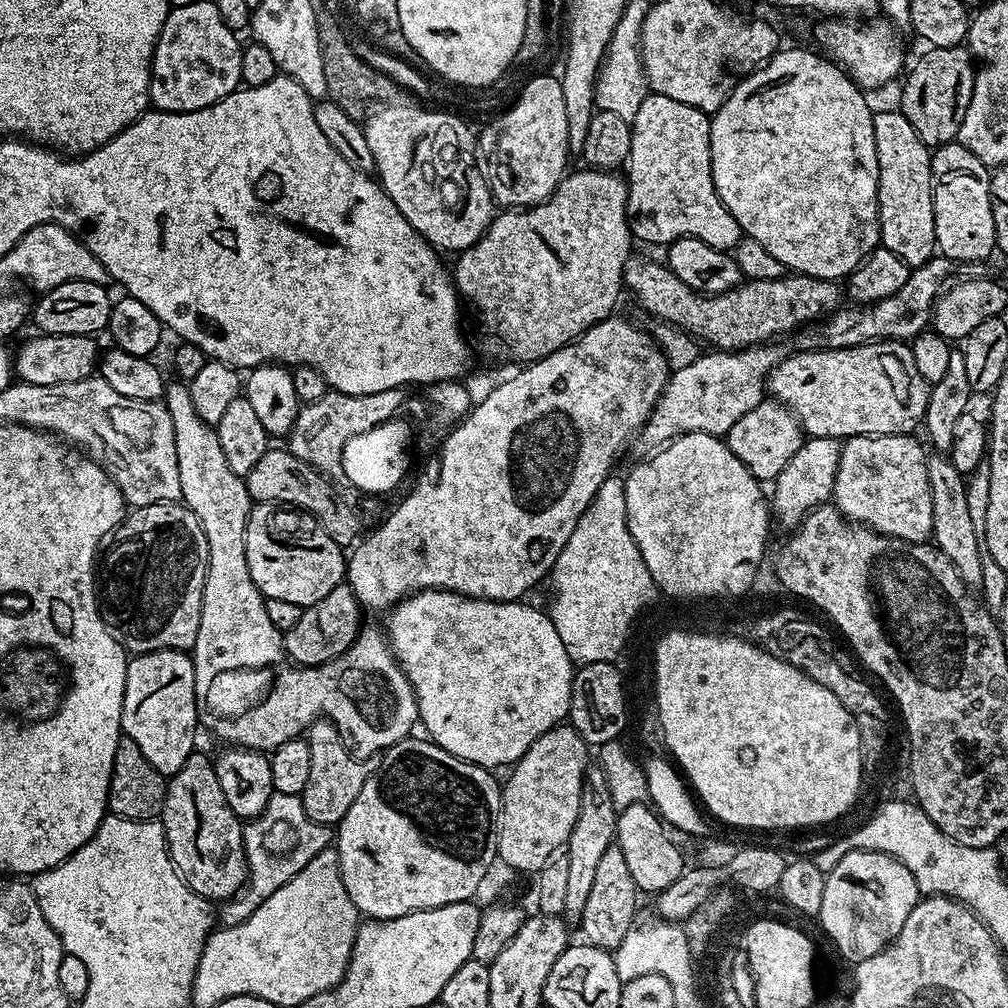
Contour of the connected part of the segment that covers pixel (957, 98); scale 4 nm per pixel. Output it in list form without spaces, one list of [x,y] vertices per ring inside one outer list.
[[[929,47],[924,51],[928,52],[921,54],[920,61],[912,68],[912,73],[910,73],[910,68],[907,75],[903,77],[903,80],[905,79],[904,89],[900,92],[898,111],[906,118],[906,122],[910,122],[910,126],[914,126],[914,130],[918,130],[918,138],[922,138],[924,145],[930,150],[935,150],[941,148],[944,144],[951,144],[956,140],[958,130],[962,126],[962,118],[966,118],[966,106],[970,106],[970,94],[974,94],[976,69],[972,54],[967,47]]]

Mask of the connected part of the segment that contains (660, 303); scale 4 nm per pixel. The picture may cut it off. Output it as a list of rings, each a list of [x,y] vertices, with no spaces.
[[[629,259],[628,265],[624,267],[624,288],[632,291],[633,298],[650,315],[657,316],[655,318],[657,321],[687,332],[697,341],[705,340],[708,346],[716,350],[755,348],[758,344],[767,344],[777,338],[784,338],[787,332],[792,332],[795,328],[810,323],[811,320],[819,321],[841,307],[840,292],[842,296],[842,288],[834,280],[819,280],[813,276],[785,274],[777,280],[750,280],[741,282],[739,286],[728,292],[705,294],[690,290],[690,286],[686,286],[686,282],[682,282],[682,278],[678,278],[678,274],[674,274],[668,269],[667,263],[655,264],[654,261],[648,260],[643,264],[642,261],[636,259]]]

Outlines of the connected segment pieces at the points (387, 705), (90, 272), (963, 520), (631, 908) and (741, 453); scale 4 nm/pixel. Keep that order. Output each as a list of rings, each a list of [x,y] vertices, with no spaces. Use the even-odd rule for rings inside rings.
[[[169,383],[164,389],[162,403],[170,410],[170,422],[174,422],[176,431],[176,449],[178,450],[178,478],[182,478],[182,500],[183,503],[198,518],[202,530],[206,534],[208,543],[208,573],[204,583],[204,593],[202,594],[202,610],[200,611],[200,625],[198,626],[198,638],[196,644],[190,649],[192,665],[194,666],[194,694],[196,695],[196,719],[201,725],[204,724],[220,740],[229,740],[227,743],[241,748],[251,748],[257,752],[265,754],[271,753],[272,749],[282,746],[282,742],[297,739],[308,727],[321,717],[327,718],[336,725],[338,734],[344,739],[349,752],[357,758],[372,758],[377,754],[383,753],[384,749],[394,746],[400,740],[409,739],[412,727],[418,724],[418,706],[416,705],[416,695],[412,689],[412,683],[408,681],[408,675],[400,668],[400,663],[396,661],[396,655],[392,652],[392,645],[385,633],[376,628],[361,627],[356,640],[348,647],[341,656],[335,656],[332,660],[327,660],[324,664],[314,664],[311,666],[297,666],[286,659],[284,651],[284,637],[276,629],[274,622],[266,614],[264,605],[265,597],[254,586],[254,578],[250,578],[250,566],[246,566],[246,526],[248,516],[254,507],[254,501],[248,497],[248,486],[245,477],[234,474],[230,470],[230,465],[226,462],[226,454],[222,454],[222,445],[218,442],[218,434],[215,427],[202,418],[198,418],[198,410],[194,410],[194,398],[190,398],[190,390],[187,383]]]
[[[40,224],[36,228],[31,228],[3,256],[2,264],[8,268],[21,268],[24,272],[30,271],[37,264],[40,267],[39,291],[41,293],[46,293],[50,289],[62,286],[71,280],[94,282],[102,286],[109,285],[112,280],[109,271],[98,258],[94,258],[94,254],[86,247],[83,239],[75,232],[67,232],[61,224]]]
[[[947,455],[928,456],[926,470],[930,478],[930,502],[932,503],[932,535],[936,547],[954,562],[962,582],[969,590],[979,590],[982,586],[982,545],[976,533],[977,517],[972,516],[972,500],[968,497],[965,473],[954,470],[954,462]]]
[[[615,846],[608,848],[598,862],[594,887],[586,897],[586,906],[578,921],[580,932],[584,935],[581,937],[595,948],[616,949],[637,919],[636,896],[638,897],[638,889],[634,878],[630,878],[630,870],[626,866],[626,858],[622,858],[622,850]]]
[[[766,398],[750,414],[742,414],[734,426],[730,426],[726,437],[728,449],[754,474],[761,482],[771,482],[776,475],[798,454],[804,445],[806,433],[799,420],[785,405],[775,398]]]

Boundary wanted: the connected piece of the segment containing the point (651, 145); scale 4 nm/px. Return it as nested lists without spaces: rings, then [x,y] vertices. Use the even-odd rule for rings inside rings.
[[[655,94],[645,95],[642,106],[638,106],[638,114],[631,120],[632,141],[630,154],[626,165],[626,183],[628,186],[628,228],[637,241],[645,240],[648,244],[661,244],[667,246],[678,238],[698,238],[706,242],[706,246],[716,248],[720,252],[731,253],[736,244],[741,240],[742,233],[734,214],[730,214],[728,207],[722,202],[718,190],[714,186],[712,177],[712,155],[710,154],[710,126],[712,125],[709,113],[698,110],[694,106],[686,106],[686,102],[674,102],[674,98],[666,98]]]

